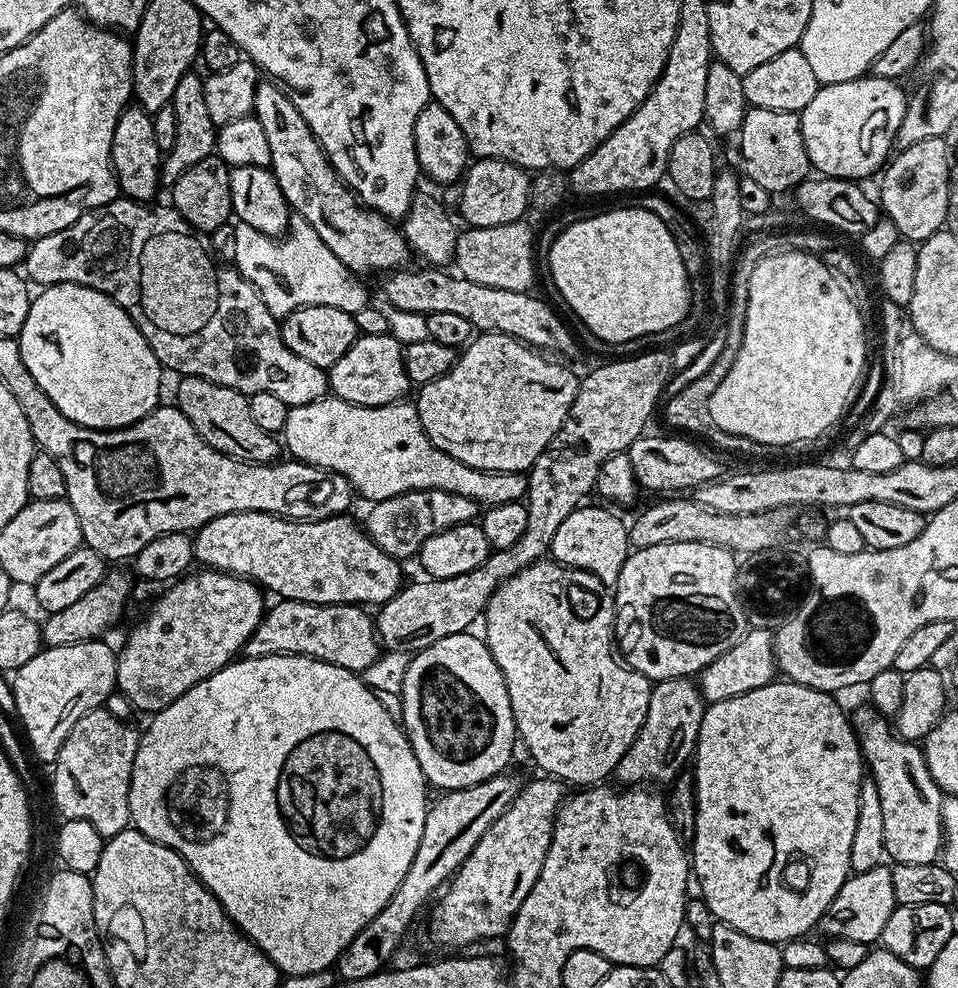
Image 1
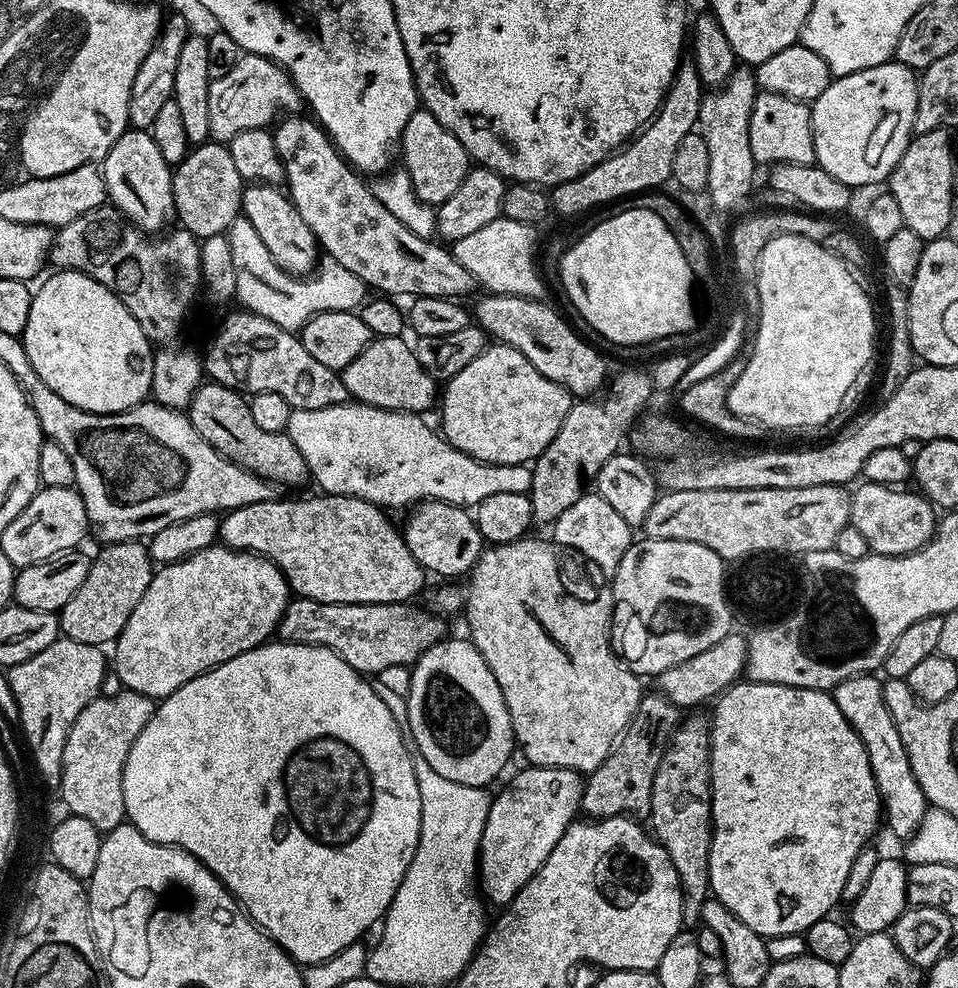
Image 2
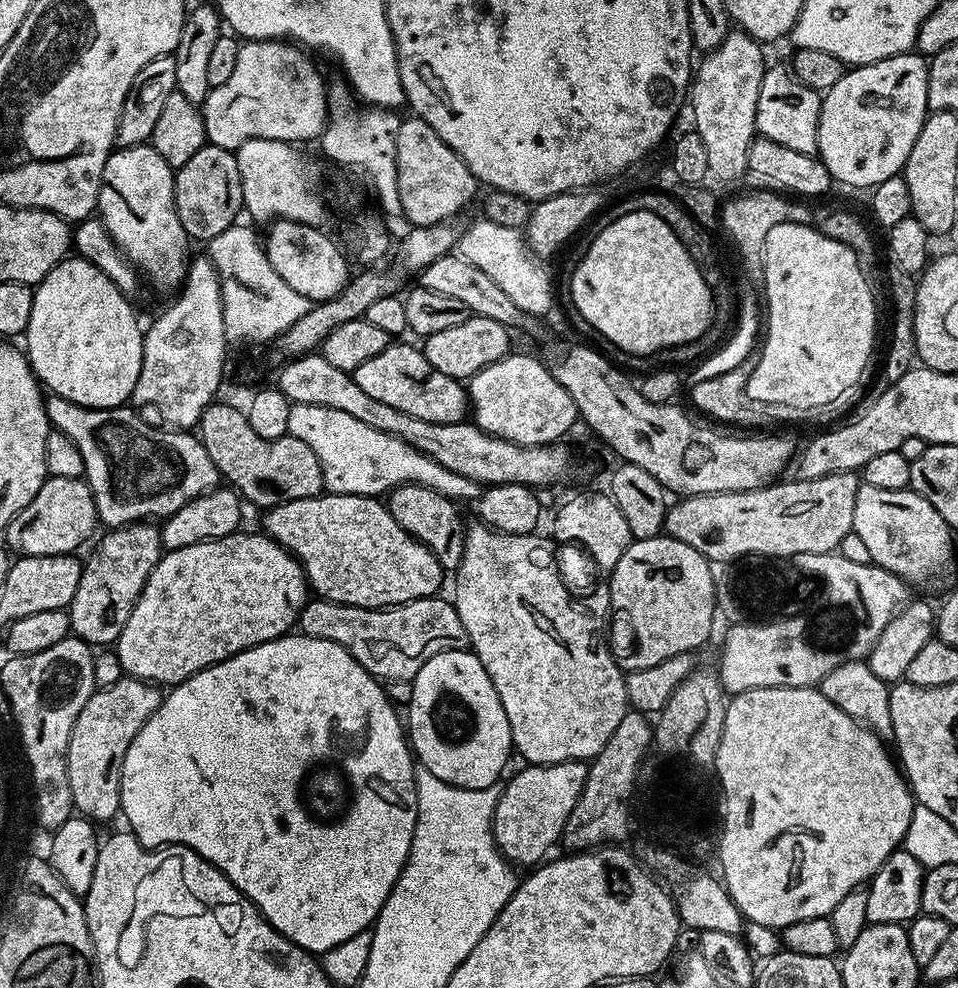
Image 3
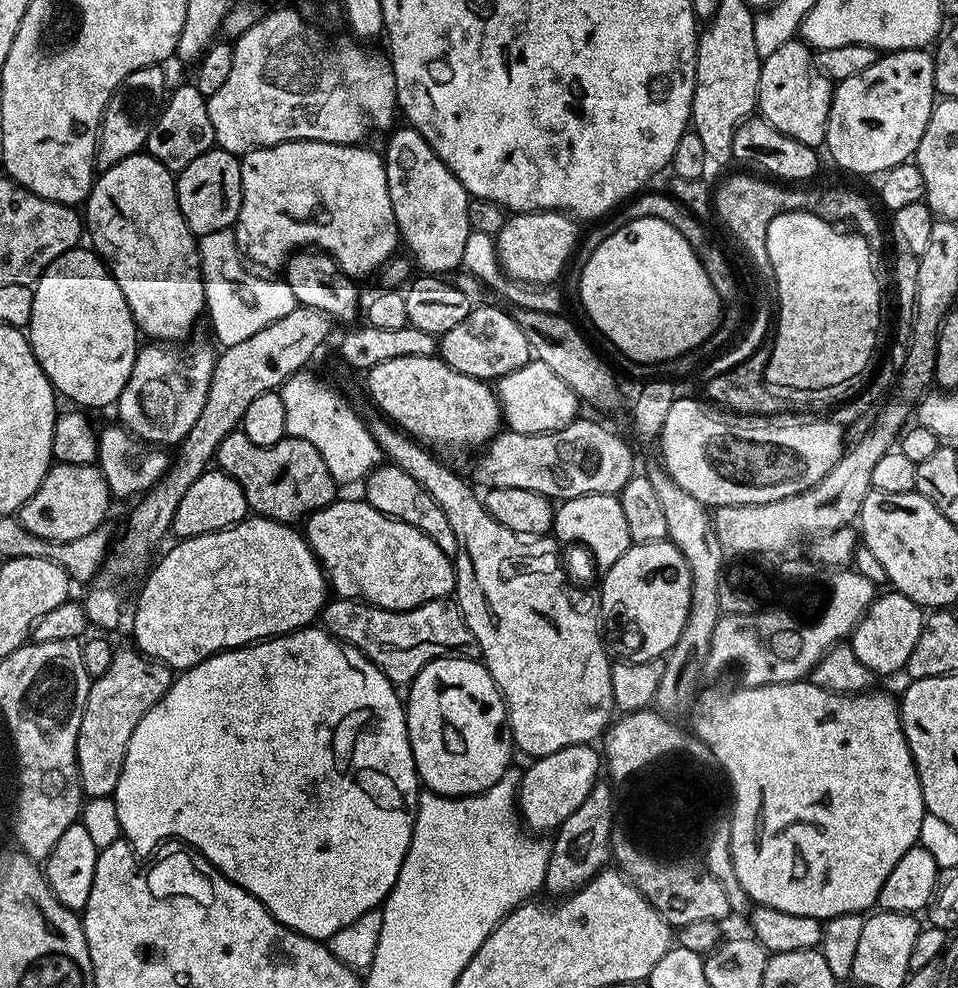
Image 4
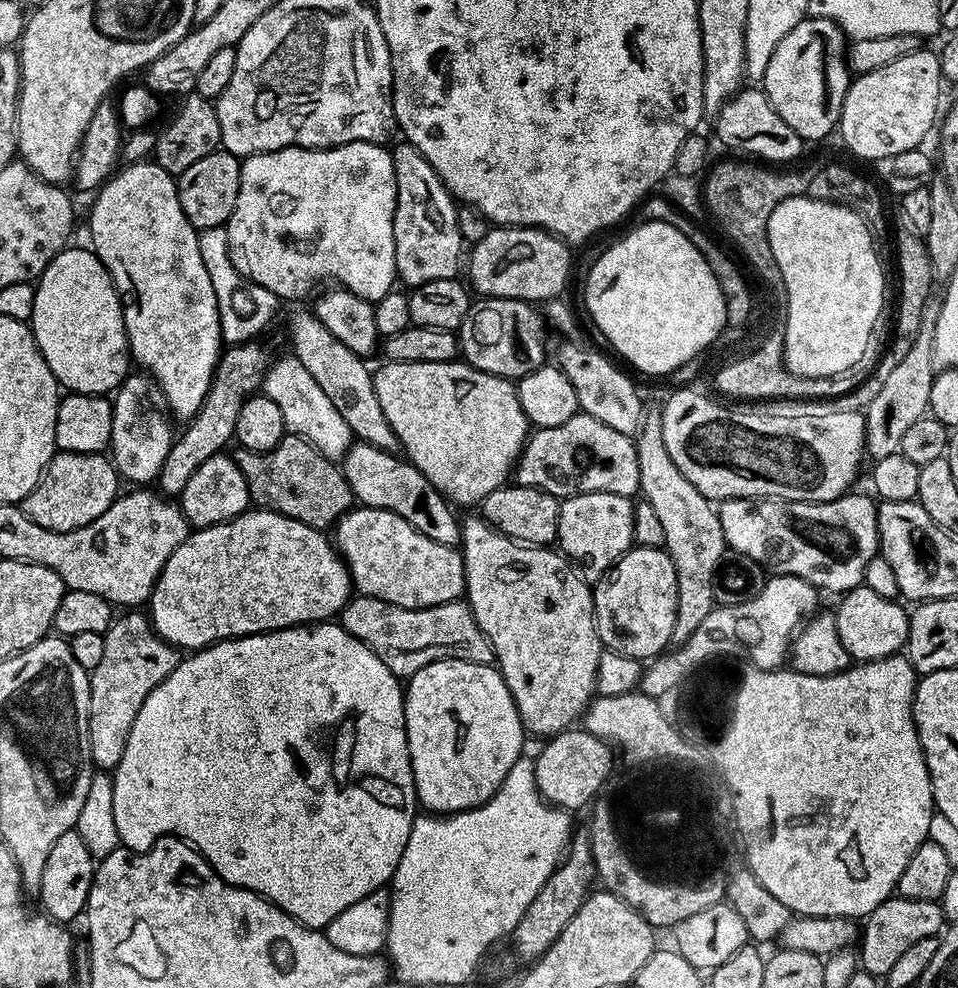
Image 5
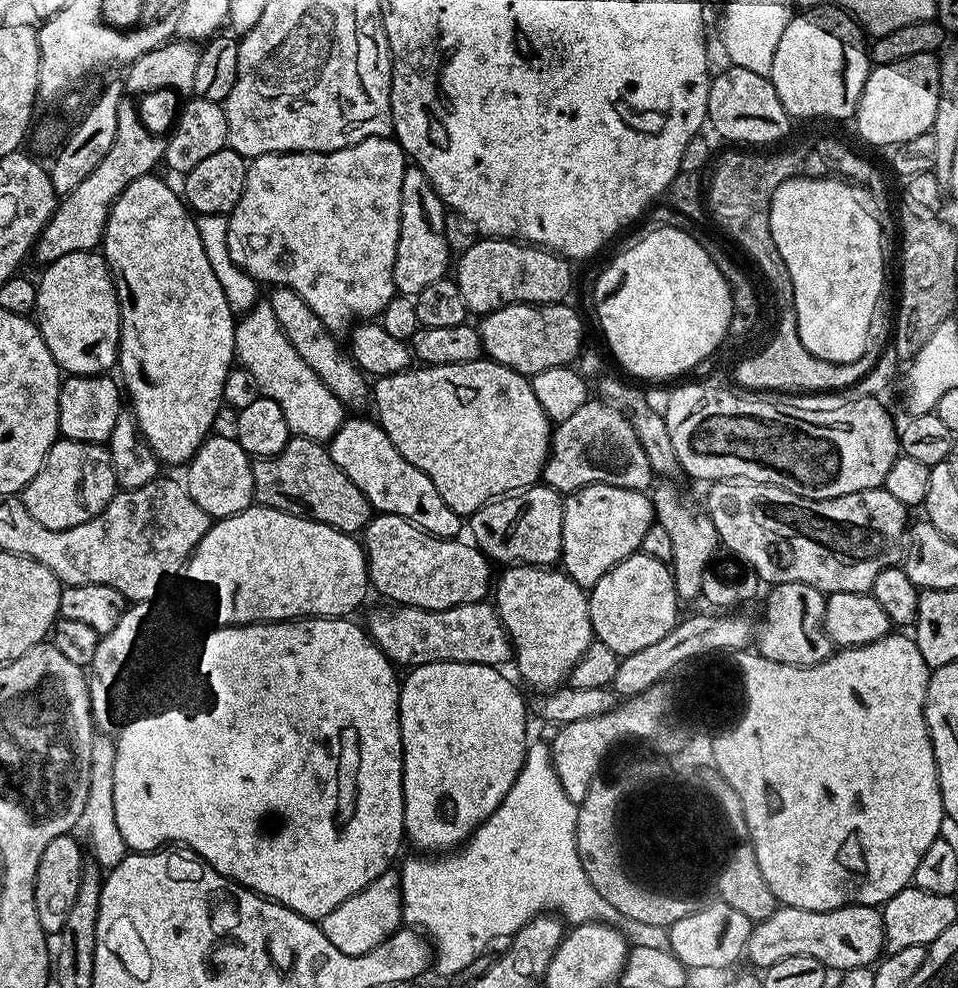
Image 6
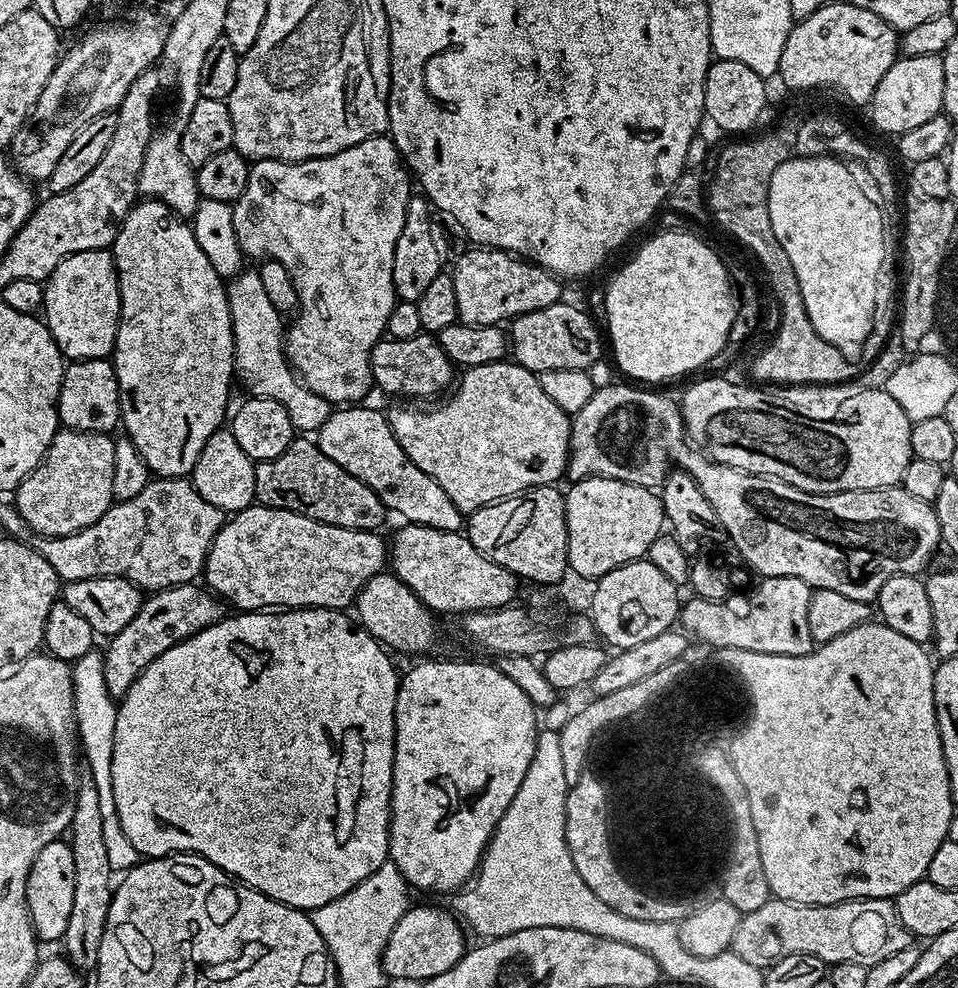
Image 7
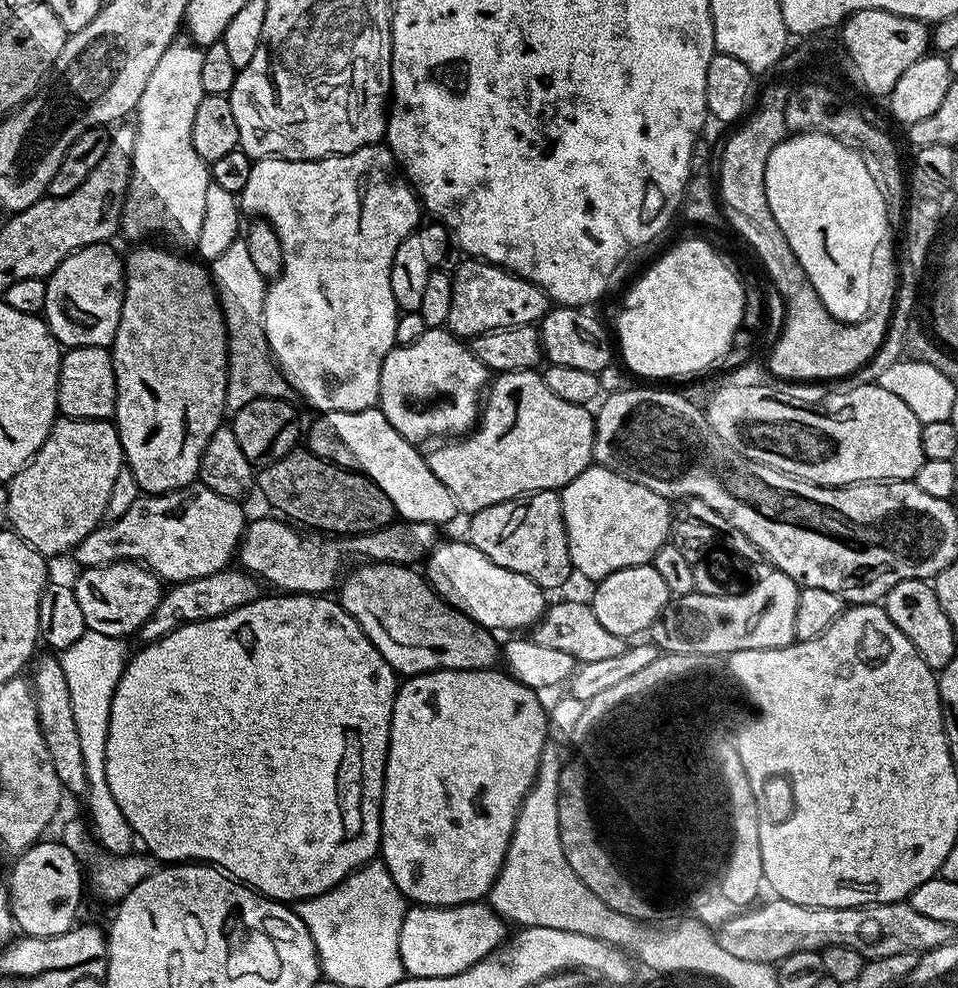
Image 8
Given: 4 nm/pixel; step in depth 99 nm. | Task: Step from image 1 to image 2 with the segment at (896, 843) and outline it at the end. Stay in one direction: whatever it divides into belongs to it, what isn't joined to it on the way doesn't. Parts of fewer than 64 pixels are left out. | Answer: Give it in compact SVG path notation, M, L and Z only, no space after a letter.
M876 674L851 676L838 682L838 686L831 689L830 695L838 710L842 710L846 722L850 722L852 729L862 738L862 746L866 746L872 777L880 792L886 828L888 824L889 830L900 842L907 841L918 830L930 805L922 794L922 786L918 786L918 778L914 778L914 770L910 770L906 746L902 746L898 726L894 726L894 718L886 706L881 677Z

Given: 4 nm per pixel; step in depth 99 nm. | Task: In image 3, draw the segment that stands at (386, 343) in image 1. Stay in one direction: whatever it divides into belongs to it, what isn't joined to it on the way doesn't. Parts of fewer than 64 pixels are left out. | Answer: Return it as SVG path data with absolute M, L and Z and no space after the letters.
M404 342L389 343L382 354L374 354L374 358L366 358L366 362L358 366L354 374L358 386L362 386L370 398L378 398L378 402L386 402L386 406L395 406L397 410L406 410L406 414L414 414L414 418L422 418L422 422L461 423L470 412L465 385L446 374L438 374L417 345L415 348L412 344L400 343Z

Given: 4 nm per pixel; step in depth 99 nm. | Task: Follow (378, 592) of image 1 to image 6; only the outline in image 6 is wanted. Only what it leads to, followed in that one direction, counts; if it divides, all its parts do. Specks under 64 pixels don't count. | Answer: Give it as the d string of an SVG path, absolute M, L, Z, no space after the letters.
M377 513L362 533L365 556L368 557L368 574L371 587L403 607L422 609L452 609L454 606L473 604L484 600L492 588L494 571L491 561L477 546L453 538L442 539L432 536L400 515Z

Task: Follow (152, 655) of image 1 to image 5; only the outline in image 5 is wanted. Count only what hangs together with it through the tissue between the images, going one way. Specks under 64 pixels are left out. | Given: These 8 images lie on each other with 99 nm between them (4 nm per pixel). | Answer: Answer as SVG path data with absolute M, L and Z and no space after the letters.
M249 510L240 516L235 516L233 520L229 520L226 524L215 524L209 528L193 531L182 542L182 546L178 546L178 550L174 550L174 554L170 554L170 562L166 562L166 566L154 586L150 601L152 629L166 643L173 644L176 648L199 650L208 648L211 644L216 644L220 640L230 640L238 636L253 636L259 632L276 632L280 628L294 628L317 622L328 622L339 617L340 611L344 609L345 604L348 603L354 592L352 576L344 562L344 557L337 551L336 544L329 537L327 540L324 536L327 535L319 528L311 528L294 518L286 518L277 512L263 510Z

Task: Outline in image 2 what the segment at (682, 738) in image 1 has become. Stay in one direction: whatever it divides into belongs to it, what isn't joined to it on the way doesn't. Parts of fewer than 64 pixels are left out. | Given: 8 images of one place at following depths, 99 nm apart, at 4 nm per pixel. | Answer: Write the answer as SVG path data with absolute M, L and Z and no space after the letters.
M652 690L652 693L641 695L640 705L634 714L634 718L628 724L624 735L616 741L612 748L612 753L590 773L587 773L584 781L584 793L580 803L581 813L585 817L593 820L605 820L611 816L626 816L629 814L647 813L652 797L652 787L654 786L654 776L660 765L660 759L664 757L664 751L668 748L672 736L682 723L681 709L677 708L674 702L670 702L659 690Z

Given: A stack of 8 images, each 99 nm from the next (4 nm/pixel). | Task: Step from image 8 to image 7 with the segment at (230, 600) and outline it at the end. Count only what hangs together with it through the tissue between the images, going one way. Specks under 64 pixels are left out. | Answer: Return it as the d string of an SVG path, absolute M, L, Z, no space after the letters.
M196 582L151 593L141 603L138 614L134 614L134 618L130 618L130 622L126 622L126 626L122 626L122 630L118 630L118 634L107 641L108 649L103 649L106 690L110 690L114 698L123 698L141 672L150 666L150 662L154 662L154 658L166 654L166 650L175 644L198 635L211 624L218 623L225 615L225 601Z

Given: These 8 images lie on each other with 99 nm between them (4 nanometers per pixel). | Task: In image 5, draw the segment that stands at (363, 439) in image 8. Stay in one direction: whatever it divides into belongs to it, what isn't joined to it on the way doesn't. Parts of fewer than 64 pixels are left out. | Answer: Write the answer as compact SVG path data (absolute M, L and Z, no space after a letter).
M356 442L343 457L342 471L353 497L363 507L392 511L434 542L459 545L461 521L451 512L449 501L407 459L378 446Z

